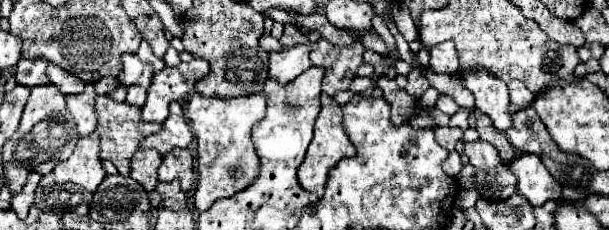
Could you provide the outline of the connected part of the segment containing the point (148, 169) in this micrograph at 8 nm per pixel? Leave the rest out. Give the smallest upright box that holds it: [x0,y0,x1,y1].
[131,147,161,207]

